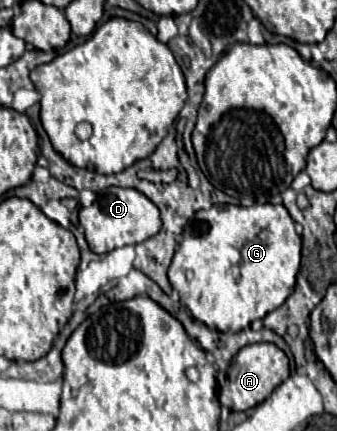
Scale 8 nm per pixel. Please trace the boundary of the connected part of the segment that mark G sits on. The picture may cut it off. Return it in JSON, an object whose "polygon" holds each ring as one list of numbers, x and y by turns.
{"polygon":[[215,204,209,210,199,210,183,228,179,248,169,266,169,282,179,292,181,302,191,310,195,320,219,332,239,332,287,300,295,286,299,262,301,238,295,232,295,222,285,206,255,204,245,208]]}

